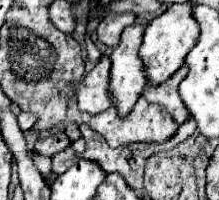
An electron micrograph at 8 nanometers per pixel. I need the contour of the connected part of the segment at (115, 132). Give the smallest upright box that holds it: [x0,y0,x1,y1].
[89,98,177,148]

